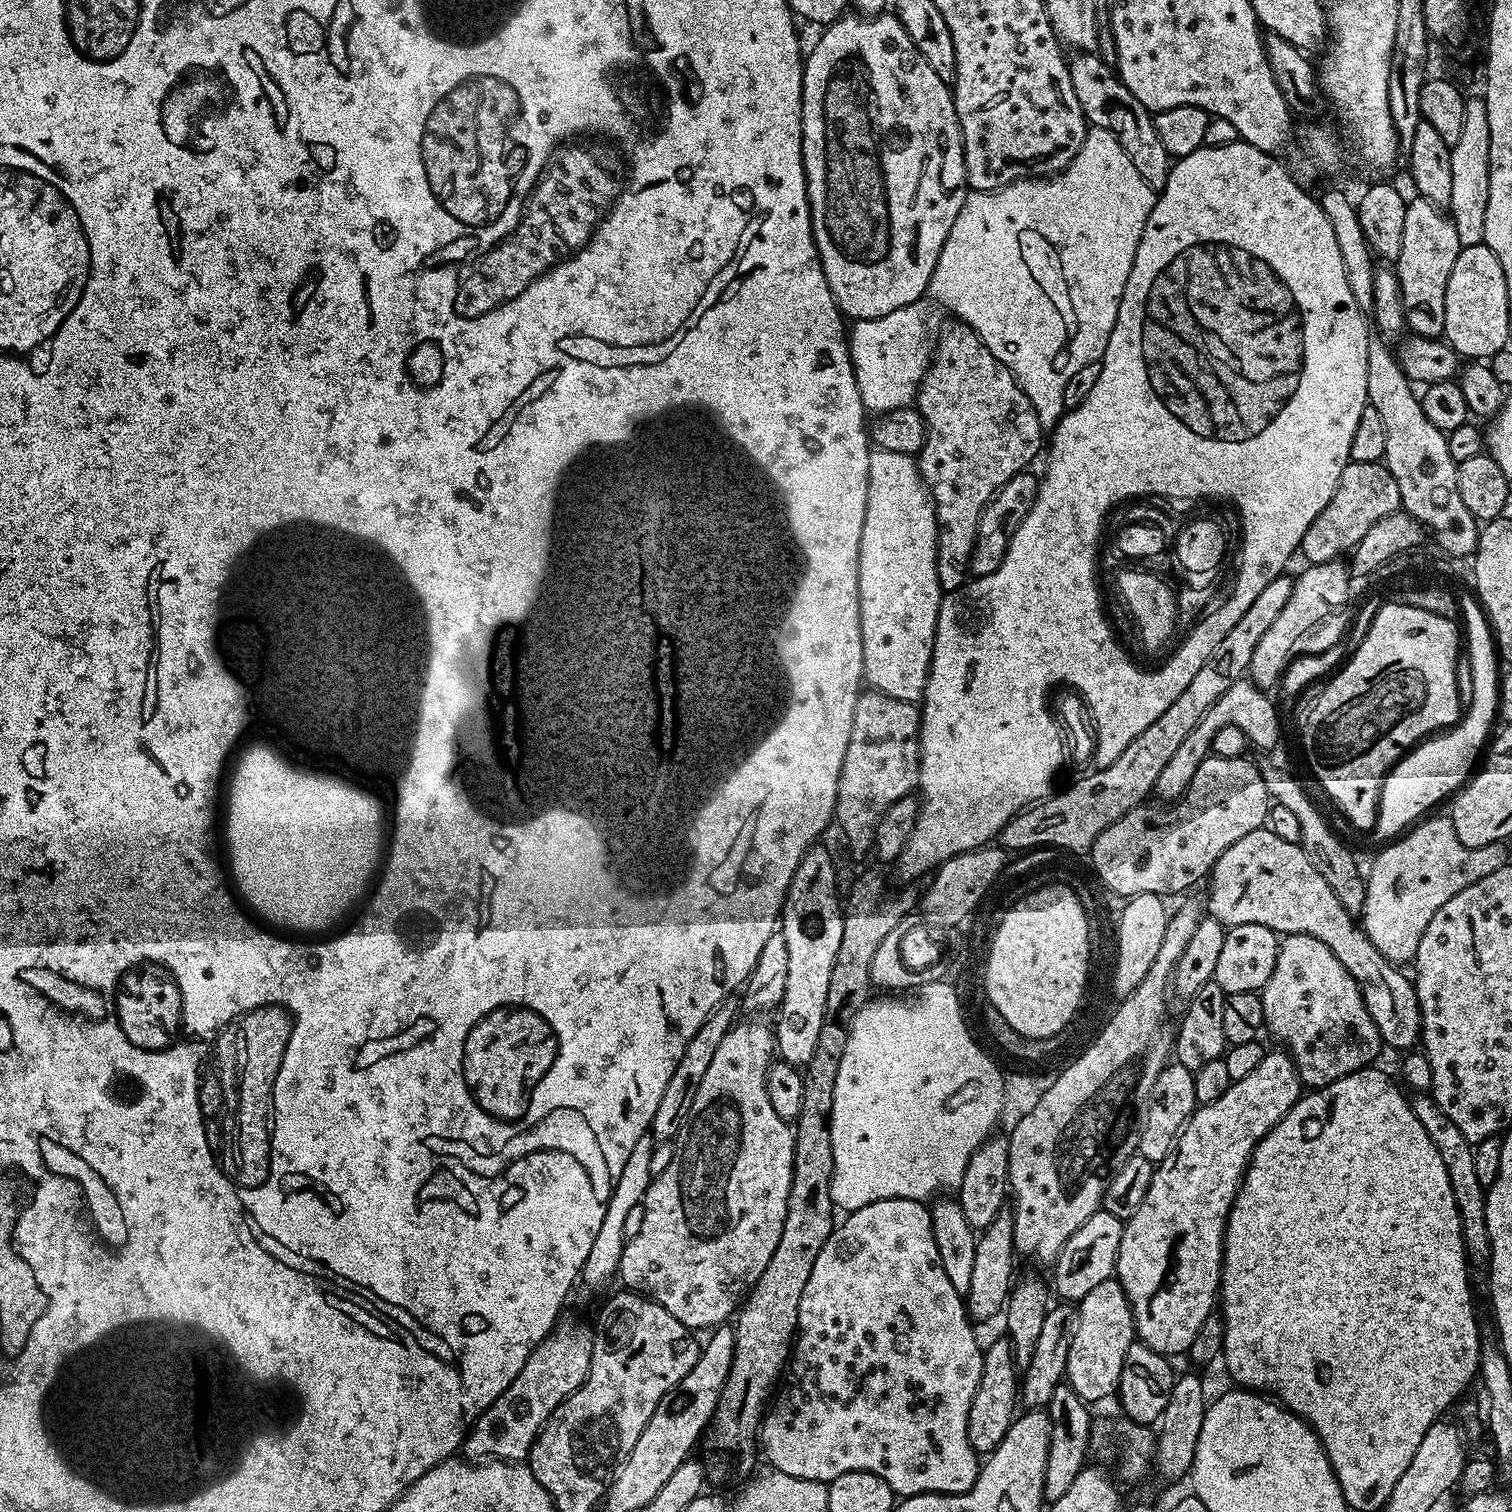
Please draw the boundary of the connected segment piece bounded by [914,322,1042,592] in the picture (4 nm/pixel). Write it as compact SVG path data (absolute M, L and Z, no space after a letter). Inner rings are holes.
M951 322L952 324L948 324L944 329L940 332L940 337L935 337L934 340L934 351L930 356L930 363L928 365L928 371L924 374L924 381L920 384L920 390L916 394L916 398L914 401L915 407L919 408L920 413L922 414L922 418L924 419L924 425L926 426L926 438L924 439L924 445L922 446L922 450L918 454L918 463L920 466L920 476L924 480L925 484L928 486L928 495L932 498L932 504L936 507L936 529L938 530L938 542L936 543L936 565L938 566L938 582L940 583L941 589L944 592L953 592L954 590L958 590L959 588L966 583L966 577L969 575L968 571L968 563L970 562L970 554L974 550L974 538L978 534L978 520L980 515L982 514L982 510L988 507L989 504L992 503L997 492L1003 488L1006 482L1010 482L1010 478L1014 478L1014 474L1018 474L1019 472L1025 471L1029 467L1028 463L1031 462L1032 459L1035 458L1036 455L1041 455L1042 452L1042 444L1040 448L1040 435L1042 435L1042 429L1040 427L1040 419L1038 418L1038 414L1034 410L1034 406L1030 402L1030 398L1026 398L1026 394L1020 388L1019 382L1016 380L1015 376L1013 376L1010 369L1008 369L1002 361L998 358L994 358L994 354L990 354L990 350L985 346L982 342L982 338L978 335L973 328L971 328L968 324L961 324L959 322Z

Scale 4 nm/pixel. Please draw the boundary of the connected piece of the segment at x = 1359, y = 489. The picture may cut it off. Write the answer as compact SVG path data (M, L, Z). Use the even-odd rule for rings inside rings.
M1349 460L1346 470L1342 470L1342 478L1338 478L1334 498L1330 498L1330 502L1326 502L1326 510L1322 510L1322 514L1318 514L1318 518L1310 522L1310 530L1302 534L1299 555L1304 555L1308 564L1339 560L1351 553L1358 542L1362 542L1366 530L1370 530L1374 522L1398 511L1401 511L1398 484L1387 466L1383 462L1375 464Z

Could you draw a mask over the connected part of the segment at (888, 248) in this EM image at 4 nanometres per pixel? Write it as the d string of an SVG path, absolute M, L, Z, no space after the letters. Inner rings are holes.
M845 14L821 32L824 33L817 38L816 45L809 52L807 49L804 56L802 82L802 158L808 205L812 215L812 233L822 262L822 270L826 274L826 282L830 286L830 294L834 294L834 302L841 313L852 322L873 320L916 304L919 296L923 297L928 291L934 266L938 266L938 254L942 254L942 246L946 246L950 226L954 226L954 218L958 218L970 191L964 165L962 130L958 114L954 110L949 81L934 74L934 69L926 63L926 58L922 58L922 54L918 54L914 42L910 42L910 34L906 34L902 22L895 14L874 17Z

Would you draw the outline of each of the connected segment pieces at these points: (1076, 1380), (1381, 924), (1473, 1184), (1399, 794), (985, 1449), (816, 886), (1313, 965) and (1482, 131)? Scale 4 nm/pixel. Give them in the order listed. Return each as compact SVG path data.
M1113 1278L1094 1286L1090 1294L1078 1301L1078 1330L1074 1342L1070 1342L1070 1358L1066 1358L1066 1383L1085 1402L1104 1400L1117 1395L1122 1378L1122 1362L1126 1362L1126 1350L1137 1339L1136 1323L1132 1307L1120 1281Z
M1447 815L1444 816L1430 816L1424 821L1417 823L1408 833L1405 833L1402 837L1395 839L1392 843L1385 845L1385 848L1374 860L1369 872L1367 869L1365 877L1365 888L1366 888L1366 898L1364 899L1364 906L1362 910L1362 927L1364 932L1370 938L1374 946L1381 951L1382 956L1387 958L1388 961L1402 966L1404 962L1411 963L1417 954L1418 944L1422 940L1422 934L1425 933L1427 926L1430 924L1430 919L1434 918L1434 914L1441 909L1442 906L1458 894L1459 890L1464 890L1466 886L1472 885L1474 882L1478 881L1479 878L1484 878L1488 874L1492 874L1494 871L1505 867L1507 865L1508 858L1508 844L1505 841L1500 841L1498 843L1490 843L1488 846L1482 847L1468 847L1463 846L1461 839L1458 838L1456 829L1454 829L1454 824L1451 817Z
M1416 1094L1410 1103L1418 1122L1426 1126L1426 1134L1430 1134L1430 1142L1438 1146L1438 1154L1442 1154L1442 1162L1446 1166L1446 1174L1450 1174L1450 1186L1454 1190L1454 1202L1460 1211L1460 1233L1464 1239L1464 1251L1468 1254L1468 1266L1473 1277L1487 1277L1488 1267L1492 1261L1490 1234L1486 1230L1486 1210L1484 1198L1486 1190L1478 1182L1478 1173L1474 1170L1474 1145L1446 1118L1446 1114L1428 1094Z
M1449 731L1433 735L1432 739L1436 744L1430 738L1425 739L1423 742L1428 745L1428 748L1424 746L1424 752L1419 752L1417 747L1411 749L1396 761L1392 771L1384 777L1374 829L1374 835L1382 840L1381 842L1399 837L1421 817L1431 813L1433 811L1431 808L1439 800L1447 801L1469 779L1473 771L1472 763L1478 760L1482 752L1479 748L1472 748L1472 744L1460 744L1460 740L1456 740L1456 736L1451 736Z
M1001 1338L984 1348L982 1378L978 1378L978 1390L974 1390L974 1402L970 1402L966 1434L970 1438L970 1446L977 1454L991 1454L996 1451L1018 1415L1016 1404L1018 1405L1018 1369L1014 1362L1011 1341Z
M820 842L813 844L800 859L784 896L779 923L789 951L789 973L786 974L786 991L778 1009L778 1020L774 1023L774 1035L779 1057L797 1068L810 1062L818 1044L819 1031L825 1020L830 973L842 942L844 913L842 898L838 896L836 866L829 850L822 845Z
M1294 933L1281 939L1278 962L1274 962L1274 974L1270 974L1270 982L1266 982L1260 992L1260 1001L1267 1035L1272 1035L1280 1043L1277 1045L1291 1056L1301 1085L1309 1089L1325 1088L1346 1074L1369 1067L1382 1049L1378 1026L1374 1026L1374 1018L1370 1018L1370 1010L1366 1010L1366 1002L1350 970L1344 967L1333 950L1326 946L1326 942L1310 934Z
M1483 98L1466 99L1466 119L1462 122L1462 135L1450 145L1450 171L1452 175L1450 202L1446 211L1458 230L1461 248L1484 243L1486 234L1486 202L1490 202L1490 121L1486 119Z

